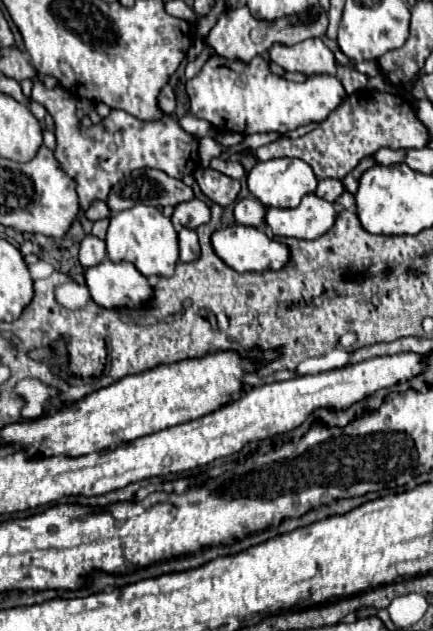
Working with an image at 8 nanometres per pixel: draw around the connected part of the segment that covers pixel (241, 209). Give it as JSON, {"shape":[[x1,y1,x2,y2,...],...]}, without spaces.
{"shape":[[243,198,235,206,235,220,241,226,265,228,265,206,257,198]]}

